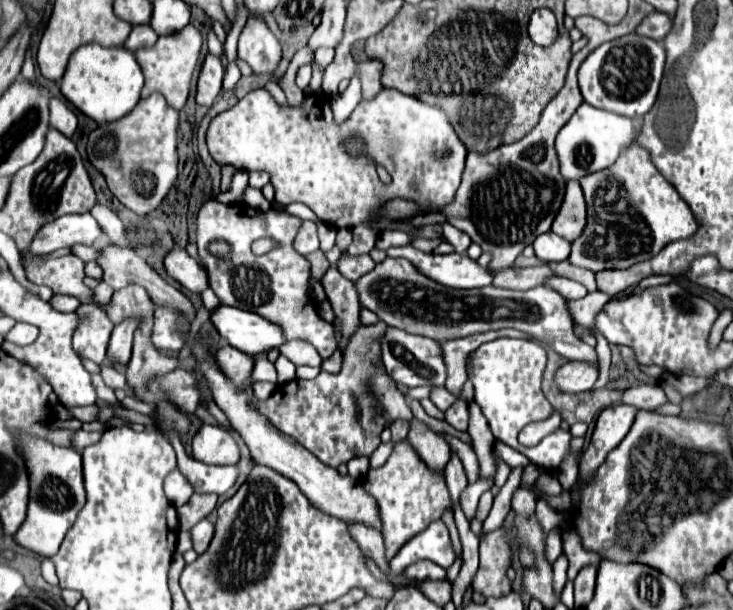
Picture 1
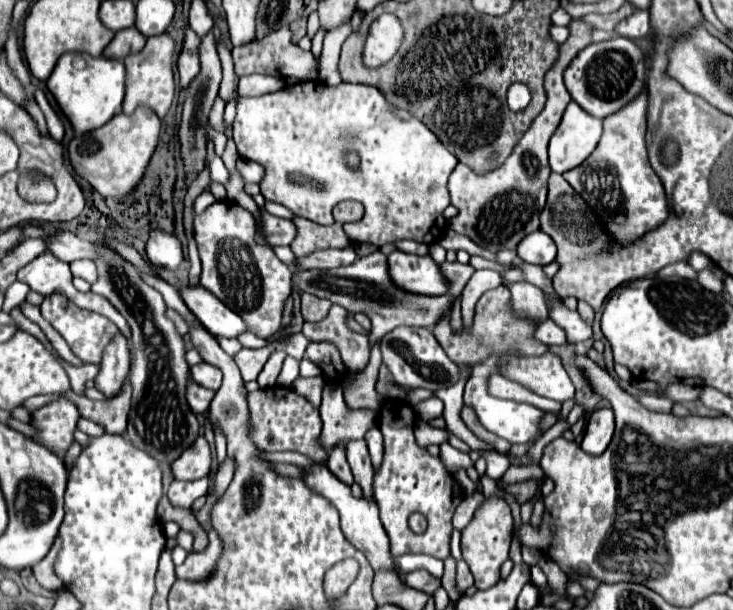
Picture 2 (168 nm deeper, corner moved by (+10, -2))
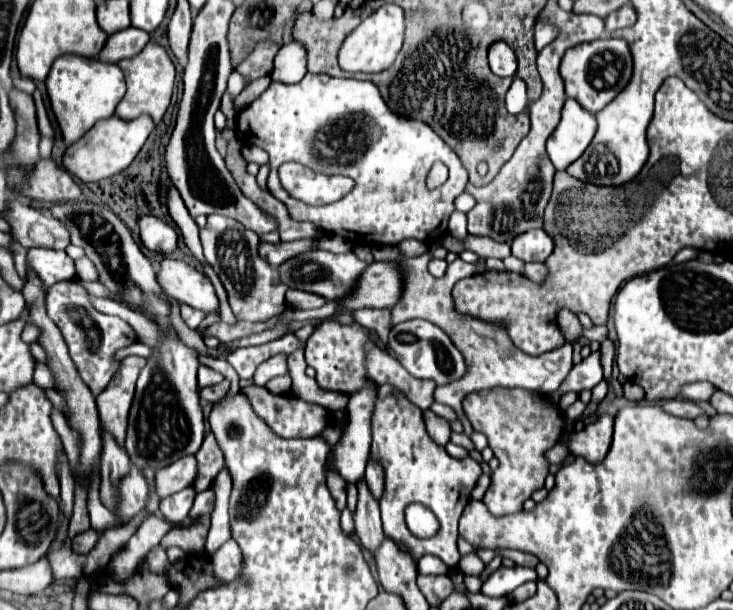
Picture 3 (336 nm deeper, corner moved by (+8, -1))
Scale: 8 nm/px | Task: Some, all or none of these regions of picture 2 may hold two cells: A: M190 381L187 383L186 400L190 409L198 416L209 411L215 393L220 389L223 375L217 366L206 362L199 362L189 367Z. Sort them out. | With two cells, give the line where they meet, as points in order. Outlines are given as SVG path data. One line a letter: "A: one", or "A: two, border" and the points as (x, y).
A: two, border (190, 380), (192, 379), (215, 392)

